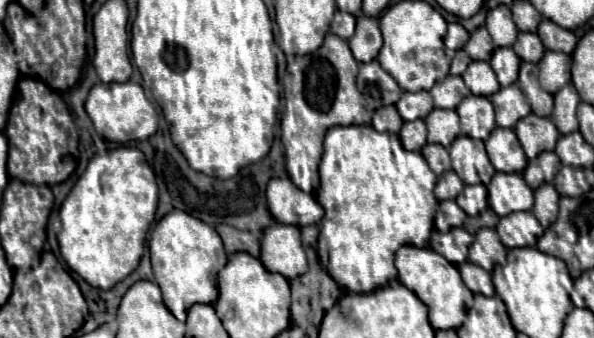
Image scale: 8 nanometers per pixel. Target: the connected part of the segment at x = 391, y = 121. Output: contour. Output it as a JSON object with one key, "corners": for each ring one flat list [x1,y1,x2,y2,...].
{"corners":[[380,107,376,109,374,117,372,117,372,127,376,131,386,131,386,133,398,133,402,127,402,117,398,115,396,107]]}

